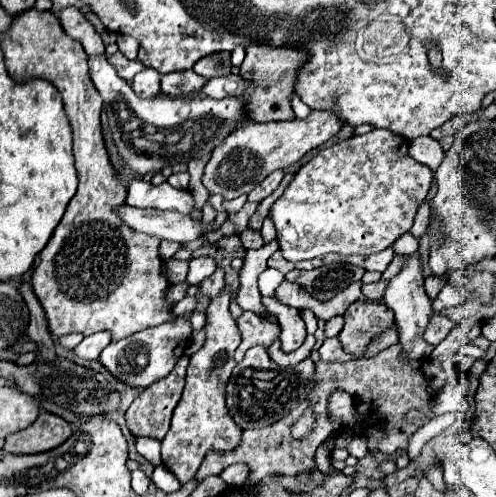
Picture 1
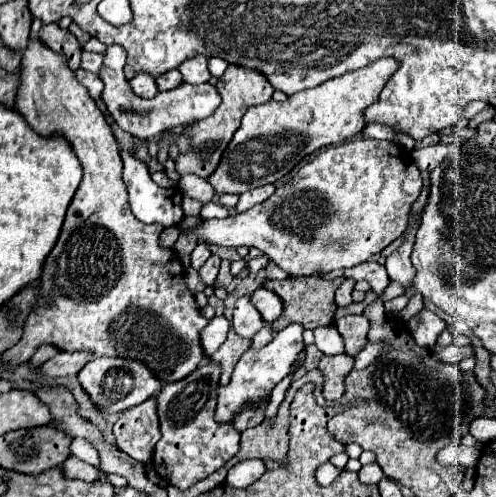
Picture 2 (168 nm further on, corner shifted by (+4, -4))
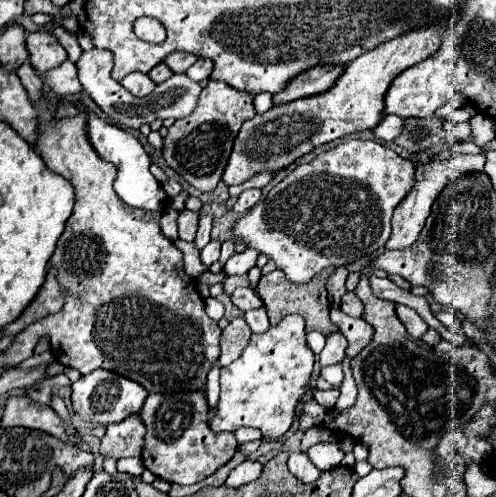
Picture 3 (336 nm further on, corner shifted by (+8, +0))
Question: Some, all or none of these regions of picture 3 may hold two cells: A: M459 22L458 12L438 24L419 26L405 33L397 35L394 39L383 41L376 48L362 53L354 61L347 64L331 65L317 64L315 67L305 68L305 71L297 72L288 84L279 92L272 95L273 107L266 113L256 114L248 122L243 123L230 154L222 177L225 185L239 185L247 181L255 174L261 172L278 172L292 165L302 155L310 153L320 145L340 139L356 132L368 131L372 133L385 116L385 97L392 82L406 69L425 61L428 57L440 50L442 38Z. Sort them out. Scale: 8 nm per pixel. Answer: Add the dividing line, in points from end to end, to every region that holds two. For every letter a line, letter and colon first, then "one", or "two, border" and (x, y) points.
A: two, border (347, 64), (330, 89), (319, 94), (273, 106)

